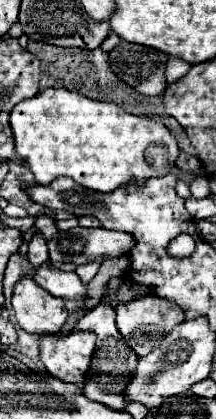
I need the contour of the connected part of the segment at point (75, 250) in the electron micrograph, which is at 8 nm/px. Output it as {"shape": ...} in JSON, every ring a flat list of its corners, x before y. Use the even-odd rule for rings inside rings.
{"shape":[[77,226,67,232,57,232,47,240,47,246,51,262,73,262,79,266,91,260,123,256,135,246,135,240,127,232]]}

